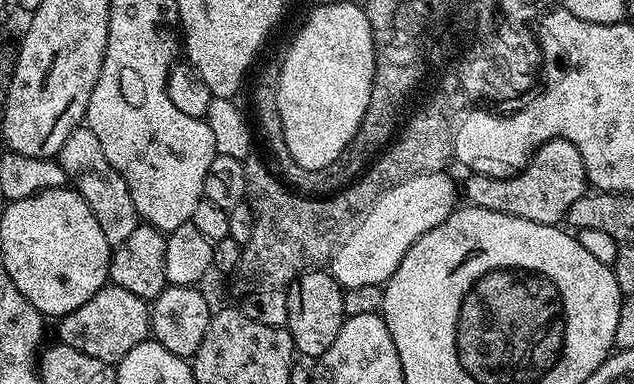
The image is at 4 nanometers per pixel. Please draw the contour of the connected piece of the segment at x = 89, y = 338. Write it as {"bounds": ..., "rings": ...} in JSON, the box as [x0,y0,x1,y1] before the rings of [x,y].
{"bounds":[56,283,150,365],"rings":[[[110,283],[100,288],[90,300],[83,302],[79,310],[69,312],[56,321],[56,339],[83,354],[91,354],[91,358],[99,358],[103,362],[116,365],[127,354],[127,350],[135,350],[139,342],[150,339],[150,311],[150,305],[146,301],[131,294],[129,290]]]}

